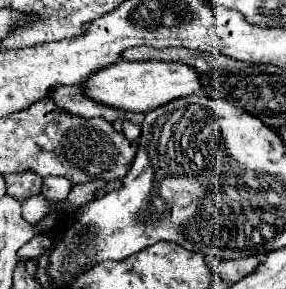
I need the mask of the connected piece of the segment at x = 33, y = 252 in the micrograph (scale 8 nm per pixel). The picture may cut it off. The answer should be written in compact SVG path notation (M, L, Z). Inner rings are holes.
M43 233L43 235L33 237L29 243L25 243L25 245L17 251L17 255L19 255L19 257L25 257L25 259L37 259L37 257L43 255L45 249L49 249L51 245L53 245L51 235Z

